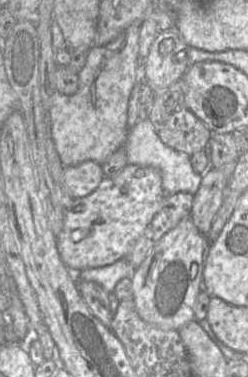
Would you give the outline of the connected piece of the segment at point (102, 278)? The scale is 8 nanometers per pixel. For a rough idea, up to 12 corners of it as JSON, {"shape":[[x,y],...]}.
{"shape":[[126,259],[74,274],[78,281],[95,282],[112,295],[123,278],[135,271]]}

